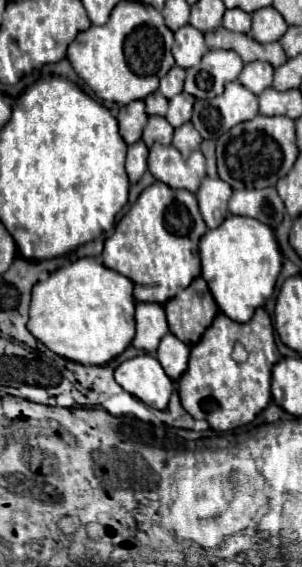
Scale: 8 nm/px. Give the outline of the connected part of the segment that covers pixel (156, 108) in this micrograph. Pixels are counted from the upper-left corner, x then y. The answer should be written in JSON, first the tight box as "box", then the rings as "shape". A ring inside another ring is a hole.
{"box":[145,93,167,115],"shape":[[[151,93],[149,97],[145,97],[145,107],[147,107],[147,115],[165,115],[167,113],[167,99],[161,97],[161,93]]]}

